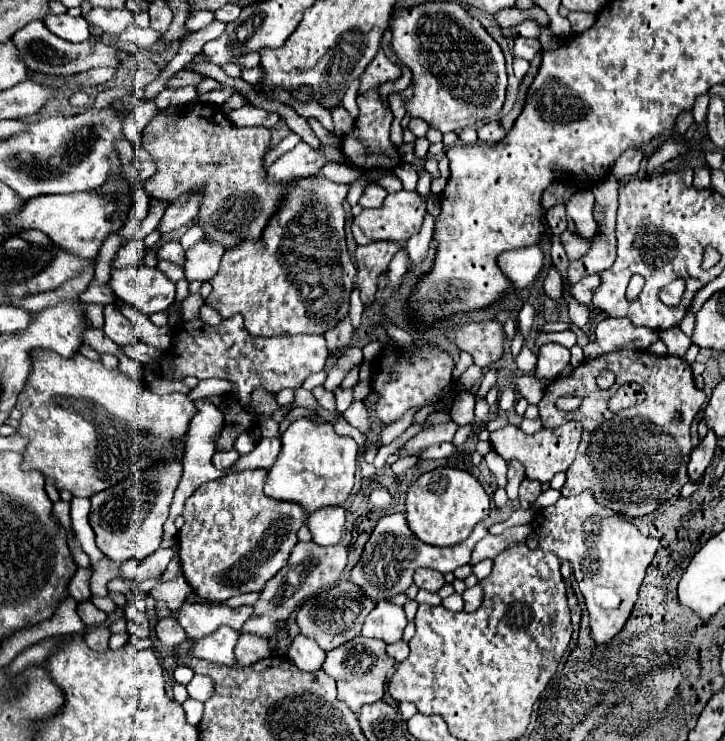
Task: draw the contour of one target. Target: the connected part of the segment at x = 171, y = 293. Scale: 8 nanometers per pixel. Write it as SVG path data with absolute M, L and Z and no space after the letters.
M145 264L113 270L109 284L117 298L145 316L167 310L175 298L175 284L157 268L147 268Z

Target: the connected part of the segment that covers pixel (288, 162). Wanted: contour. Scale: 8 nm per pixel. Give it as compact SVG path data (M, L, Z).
M299 142L291 152L283 154L267 168L267 182L287 182L297 176L319 174L327 162L345 162L341 148L321 144L317 150L305 142Z

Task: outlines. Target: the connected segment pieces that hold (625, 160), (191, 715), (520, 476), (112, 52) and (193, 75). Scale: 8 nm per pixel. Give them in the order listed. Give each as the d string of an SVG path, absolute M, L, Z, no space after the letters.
M629 148L625 150L625 154L621 154L621 158L617 158L615 166L613 166L613 174L623 180L623 178L631 178L639 172L639 162L643 158L643 150L635 150L635 148Z
M187 698L187 700L183 702L183 710L185 710L185 714L187 714L189 724L199 724L199 720L201 720L201 716L203 716L203 704L201 704L201 702L197 702L197 700L193 700L193 698Z
M517 460L508 461L508 483L505 488L510 500L516 499L519 493L519 486L525 478L525 472L522 464Z
M33 20L27 26L23 26L21 30L17 30L17 34L13 34L13 44L19 50L19 58L25 62L25 66L33 72L41 72L41 74L51 74L51 76L73 76L97 66L119 66L117 60L117 48L103 44L101 40L87 40L81 44L73 44L67 40L61 40L59 36L53 36L47 26L43 24L43 20Z
M179 70L169 82L167 82L167 86L171 86L171 88L179 88L179 86L187 86L187 84L193 84L193 86L197 86L201 80L205 80L207 76L203 76L203 74L199 74L199 72L193 72L193 70Z

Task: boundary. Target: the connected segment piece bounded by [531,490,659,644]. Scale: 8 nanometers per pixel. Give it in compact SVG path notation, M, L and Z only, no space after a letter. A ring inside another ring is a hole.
M587 490L577 496L559 498L549 508L535 510L531 528L543 552L571 562L573 576L591 616L591 638L597 644L609 642L621 632L637 602L641 580L657 552L659 540L643 536L633 522L601 506Z

